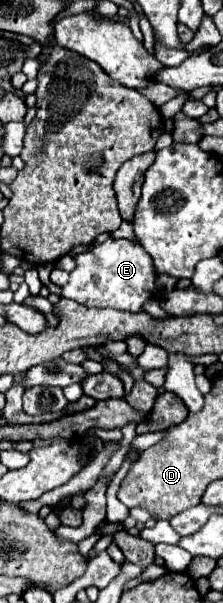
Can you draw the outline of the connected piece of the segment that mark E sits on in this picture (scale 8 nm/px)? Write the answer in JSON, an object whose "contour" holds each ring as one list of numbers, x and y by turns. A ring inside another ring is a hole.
{"contour":[[107,239,91,247,91,251,75,257,77,267,69,273,67,285,61,287,65,299,73,299,85,307,111,307,121,311,141,311,143,303,157,297,155,265,143,247,129,239]]}

